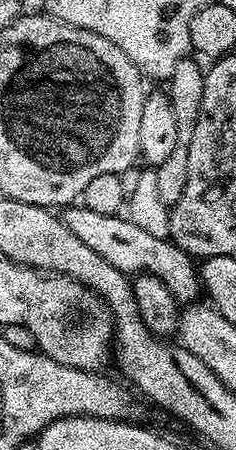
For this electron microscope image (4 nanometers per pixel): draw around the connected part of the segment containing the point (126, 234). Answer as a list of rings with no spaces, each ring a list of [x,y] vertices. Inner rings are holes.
[[[83,205],[69,206],[63,212],[62,218],[66,229],[70,229],[70,233],[78,237],[78,241],[84,242],[89,249],[94,249],[94,253],[98,253],[102,261],[110,261],[114,269],[132,277],[141,273],[158,277],[158,281],[162,281],[162,285],[170,289],[170,293],[181,305],[191,304],[201,294],[197,264],[192,256],[177,247],[171,238],[153,237],[150,233],[138,229],[138,225],[134,225],[127,217],[94,213]]]

